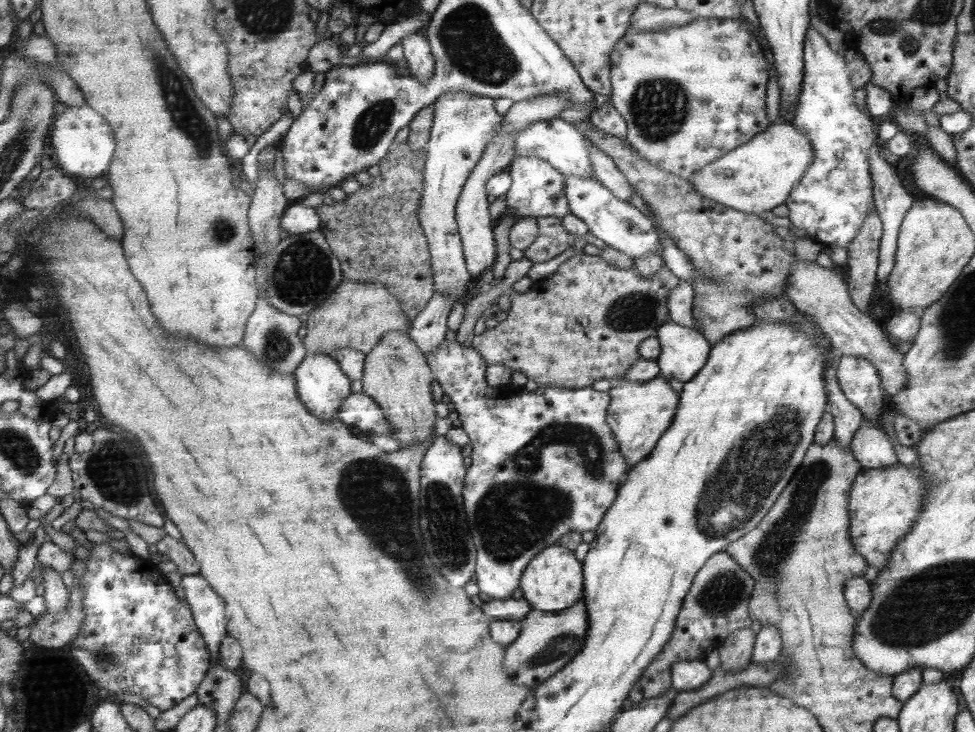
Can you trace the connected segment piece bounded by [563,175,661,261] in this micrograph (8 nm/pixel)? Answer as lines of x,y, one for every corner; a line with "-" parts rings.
563,175
563,192
569,204
569,212
587,226
591,236
605,242
607,247
624,253
632,261
645,253
657,253
661,257
661,240
657,238
656,227
649,222
649,218
628,201
615,197
594,177

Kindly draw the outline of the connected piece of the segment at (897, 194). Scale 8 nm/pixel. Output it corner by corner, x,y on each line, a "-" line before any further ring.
876,138
873,145
869,145
869,174
872,175
873,186
873,204
875,205
875,212
882,224
882,235
879,241
878,264
876,268
876,284
885,285
892,267
894,266
894,254
896,251
896,238
898,235
899,226
903,220
903,216
911,204
913,204
912,196
903,188
899,177
897,176
897,169
895,166
887,163
881,155
879,155
880,141

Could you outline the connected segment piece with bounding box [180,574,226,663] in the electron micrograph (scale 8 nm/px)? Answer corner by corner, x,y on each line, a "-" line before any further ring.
181,575
184,600
193,614
193,622
208,647
210,663
218,656
221,639
225,638
225,605
201,575

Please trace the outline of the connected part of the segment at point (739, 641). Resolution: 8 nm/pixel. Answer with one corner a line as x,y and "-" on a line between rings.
741,628
729,634
717,650
719,667
725,672
739,672
747,666
752,655
755,634
748,628

